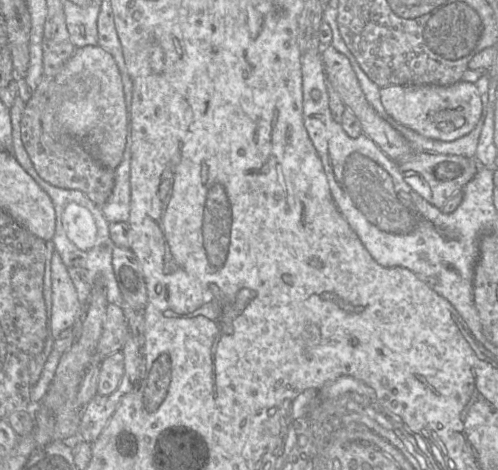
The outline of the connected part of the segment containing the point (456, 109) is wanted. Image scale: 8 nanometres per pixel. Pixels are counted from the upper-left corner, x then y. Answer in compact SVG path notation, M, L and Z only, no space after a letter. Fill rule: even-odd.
M459 81L448 86L393 85L380 88L381 103L387 114L418 134L440 141L453 141L467 135L482 114L482 101L474 83Z

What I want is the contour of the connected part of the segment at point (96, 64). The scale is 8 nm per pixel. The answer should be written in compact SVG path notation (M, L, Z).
M100 46L76 48L55 78L57 91L50 95L41 116L47 133L70 133L103 166L115 170L127 144L129 111L123 83L113 57Z

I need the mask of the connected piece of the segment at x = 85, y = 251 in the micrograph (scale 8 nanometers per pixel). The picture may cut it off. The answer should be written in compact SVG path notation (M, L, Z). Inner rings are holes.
M17 96L10 108L12 125L11 152L21 167L49 195L54 205L56 229L52 240L76 288L79 302L83 305L88 299L93 285L102 283L106 289L108 303L116 304L122 308L123 298L112 267L112 252L115 245L110 237L110 224L105 219L101 208L82 191L53 186L43 180L36 172L21 140L21 119L25 105L26 103Z

